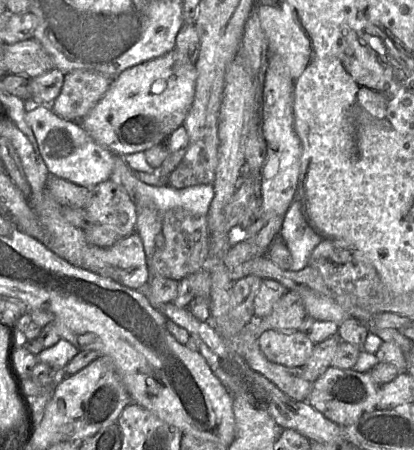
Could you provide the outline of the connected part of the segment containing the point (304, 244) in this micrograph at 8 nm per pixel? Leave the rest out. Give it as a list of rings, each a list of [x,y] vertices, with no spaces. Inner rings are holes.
[[[294,200],[284,215],[279,237],[291,254],[292,262],[288,270],[292,271],[302,270],[308,265],[314,248],[323,238],[303,216],[299,200]]]

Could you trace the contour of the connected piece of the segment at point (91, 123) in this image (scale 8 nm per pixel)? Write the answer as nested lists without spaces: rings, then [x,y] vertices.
[[[173,50],[161,57],[132,66],[110,84],[109,89],[95,107],[79,122],[89,136],[116,156],[144,152],[165,142],[170,134],[183,125],[194,99],[197,72],[195,63]]]

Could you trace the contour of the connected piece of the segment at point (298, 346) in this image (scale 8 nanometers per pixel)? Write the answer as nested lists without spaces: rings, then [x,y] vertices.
[[[266,330],[258,337],[259,347],[271,362],[286,367],[301,367],[308,360],[314,343],[300,330]]]

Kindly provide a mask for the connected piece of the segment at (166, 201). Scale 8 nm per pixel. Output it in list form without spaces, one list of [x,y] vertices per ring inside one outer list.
[[[133,175],[131,185],[136,208],[148,207],[158,211],[162,218],[170,210],[184,209],[195,215],[207,216],[209,206],[214,197],[211,184],[195,185],[183,189],[175,189],[170,185],[152,186]]]

